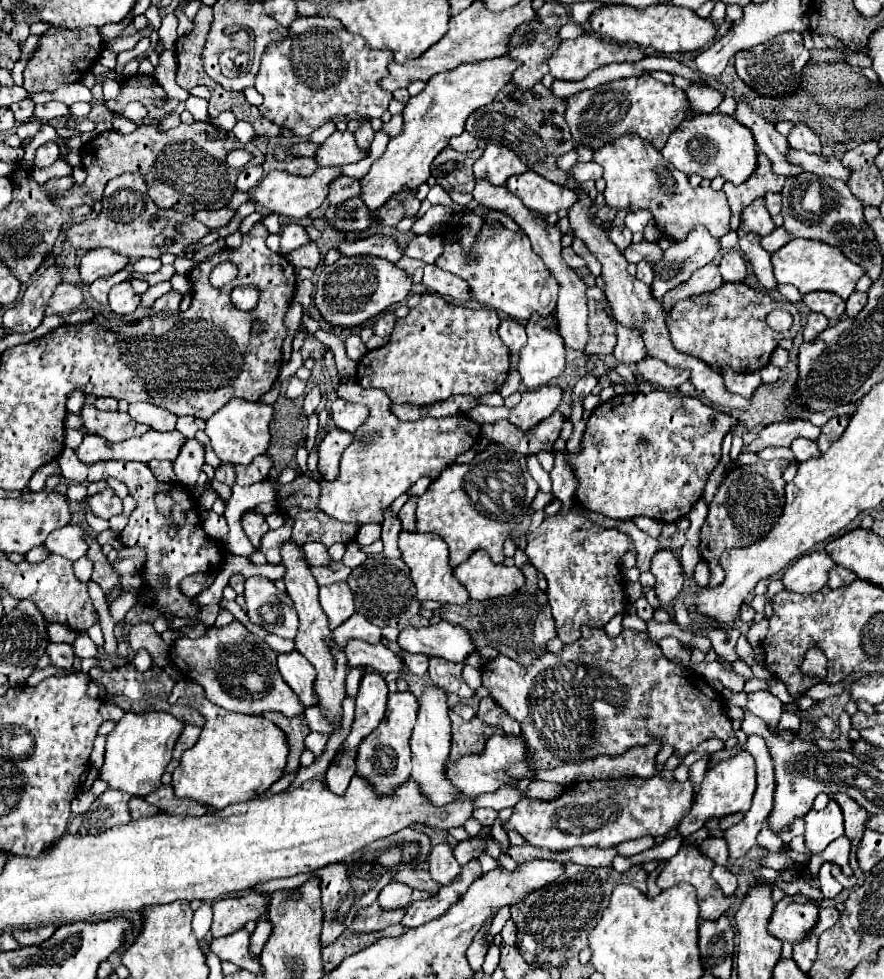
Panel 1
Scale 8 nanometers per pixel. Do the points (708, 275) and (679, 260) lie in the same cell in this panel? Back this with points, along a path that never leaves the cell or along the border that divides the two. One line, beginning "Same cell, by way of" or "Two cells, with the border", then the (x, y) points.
Two cells, with the border (663, 296), (668, 291), (671, 291), (671, 288), (676, 288), (679, 284), (687, 281), (693, 275), (693, 272), (711, 263)

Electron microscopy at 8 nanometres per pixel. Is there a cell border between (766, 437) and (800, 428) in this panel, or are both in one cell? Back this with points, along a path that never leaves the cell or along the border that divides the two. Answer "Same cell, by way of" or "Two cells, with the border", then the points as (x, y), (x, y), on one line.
Same cell, by way of (783, 432)

